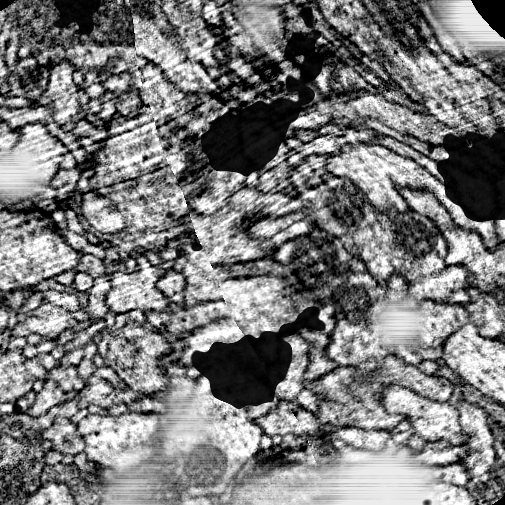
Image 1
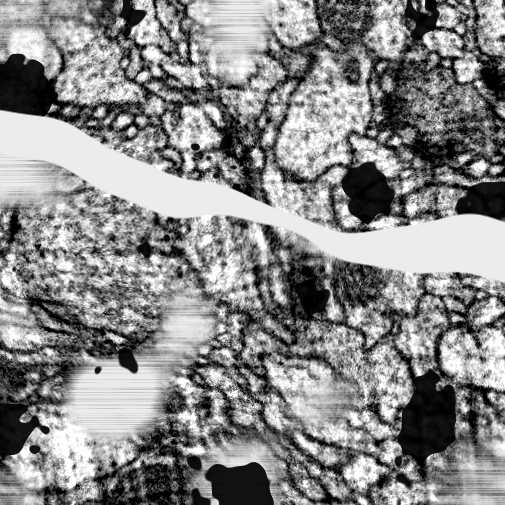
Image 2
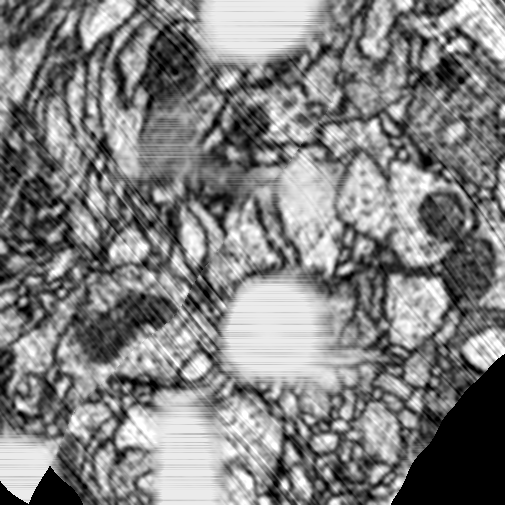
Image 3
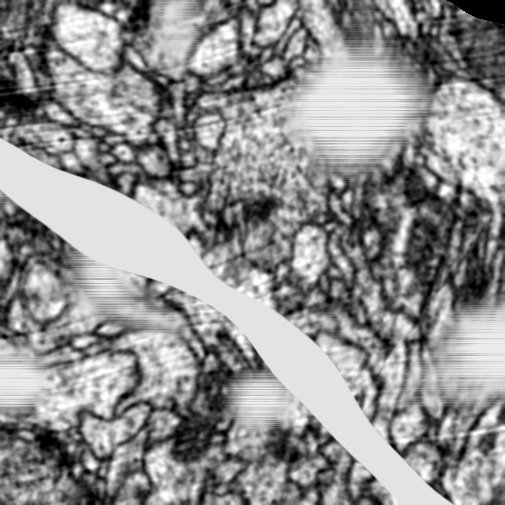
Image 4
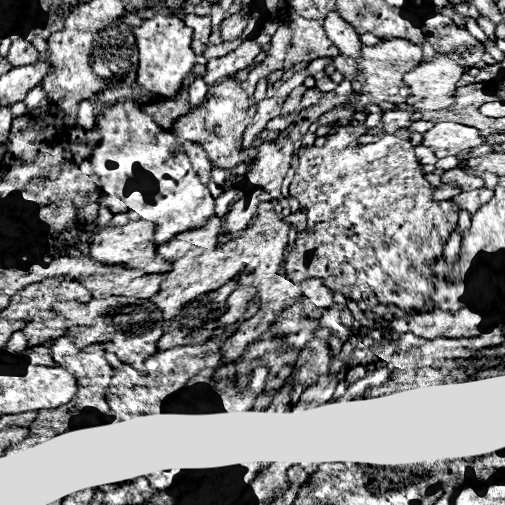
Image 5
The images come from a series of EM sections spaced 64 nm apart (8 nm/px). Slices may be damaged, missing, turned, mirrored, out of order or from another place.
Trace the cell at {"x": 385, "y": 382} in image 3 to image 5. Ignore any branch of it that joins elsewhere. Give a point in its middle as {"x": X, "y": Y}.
{"x": 233, "y": 27}

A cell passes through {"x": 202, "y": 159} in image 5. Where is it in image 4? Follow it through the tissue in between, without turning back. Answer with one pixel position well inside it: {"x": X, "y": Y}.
{"x": 64, "y": 354}

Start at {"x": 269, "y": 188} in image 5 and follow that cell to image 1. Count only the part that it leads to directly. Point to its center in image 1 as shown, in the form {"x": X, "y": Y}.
{"x": 139, "y": 289}

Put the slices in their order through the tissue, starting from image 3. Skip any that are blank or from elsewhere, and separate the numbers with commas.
3, 1, 4, 2, 5

